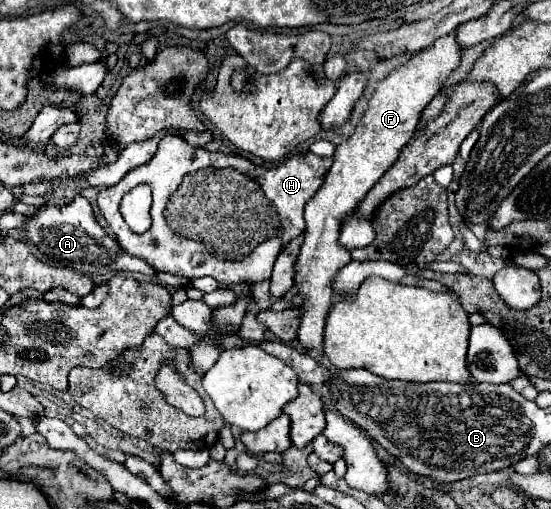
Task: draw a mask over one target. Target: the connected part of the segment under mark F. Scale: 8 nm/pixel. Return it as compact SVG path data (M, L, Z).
M443 36L433 46L415 54L405 66L391 72L385 80L379 82L369 108L365 110L361 122L355 128L355 134L339 144L333 154L333 166L327 172L321 188L305 206L307 228L303 232L303 246L295 262L293 284L297 294L303 298L301 324L297 330L297 340L305 352L321 354L323 350L323 326L327 312L333 302L333 278L335 274L351 262L351 254L345 246L339 244L341 218L353 212L373 184L397 162L405 144L413 138L417 128L417 118L425 104L439 92L441 82L457 68L461 48L455 42L455 36Z

